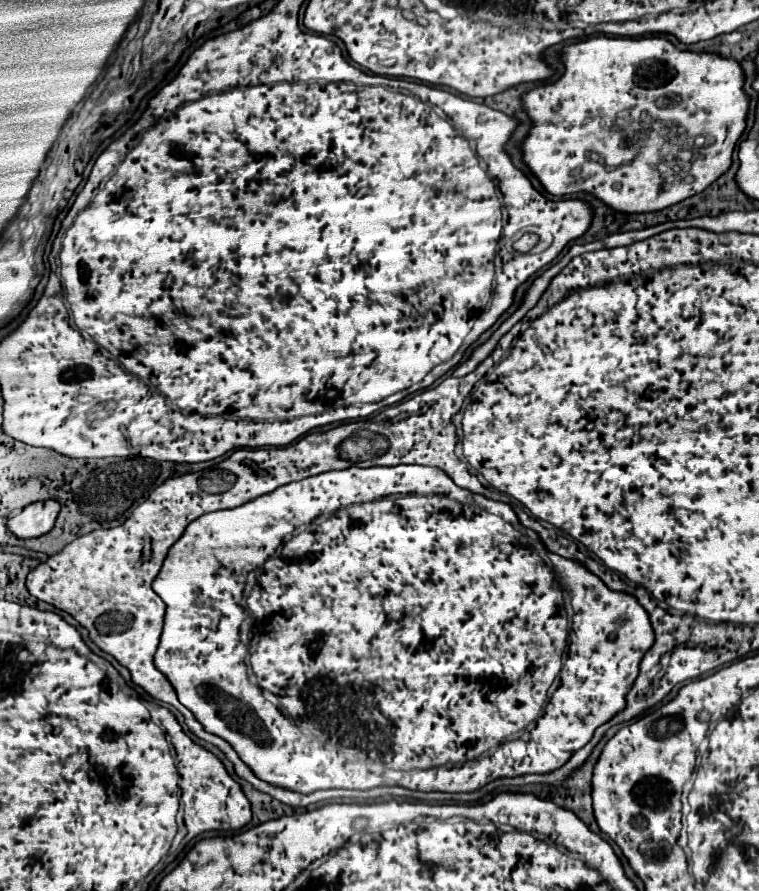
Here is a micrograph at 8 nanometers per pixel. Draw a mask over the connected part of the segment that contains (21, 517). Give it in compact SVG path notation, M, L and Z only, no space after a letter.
M56 500L32 502L12 520L8 518L8 530L18 538L42 536L52 530L58 514L60 514L60 502Z

